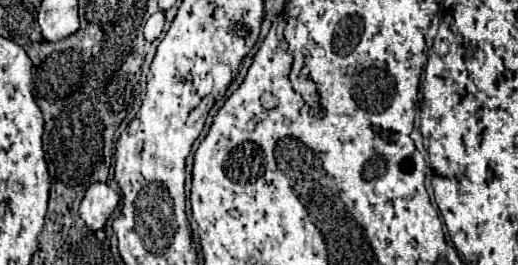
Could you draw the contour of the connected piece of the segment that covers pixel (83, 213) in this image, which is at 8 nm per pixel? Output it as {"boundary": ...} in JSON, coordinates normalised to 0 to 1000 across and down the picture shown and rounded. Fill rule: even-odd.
{"boundary":[[[183,687],[168,709],[156,785],[153,785],[153,815],[160,823],[164,853],[172,868],[195,868],[207,838],[207,823],[218,808],[218,792],[230,770],[230,732],[210,709],[207,694]]]}

